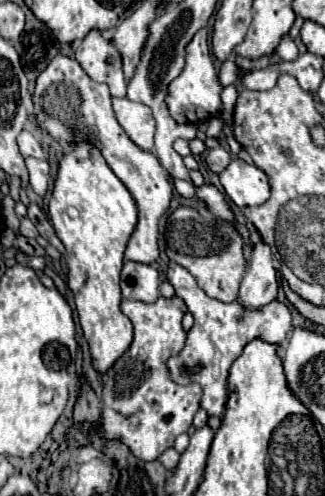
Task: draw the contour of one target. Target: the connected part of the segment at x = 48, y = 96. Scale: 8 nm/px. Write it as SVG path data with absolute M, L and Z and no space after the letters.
M56 56L48 68L38 76L34 90L34 116L38 126L48 130L48 134L62 142L74 142L90 138L98 144L104 160L112 172L124 182L138 204L138 224L126 248L126 260L152 264L158 258L158 222L168 212L174 186L170 184L168 172L160 166L154 154L142 152L118 124L112 98L106 84L90 80L82 66L68 56Z

